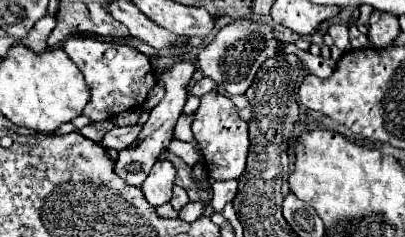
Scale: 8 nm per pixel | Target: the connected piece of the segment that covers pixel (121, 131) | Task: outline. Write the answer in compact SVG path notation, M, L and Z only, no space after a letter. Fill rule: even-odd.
M139 124L127 126L127 128L117 128L117 126L115 126L113 130L109 130L107 138L103 138L101 146L103 146L103 148L115 148L115 150L119 152L119 150L131 146L133 142L137 142L139 132L141 132L141 126L139 126Z

